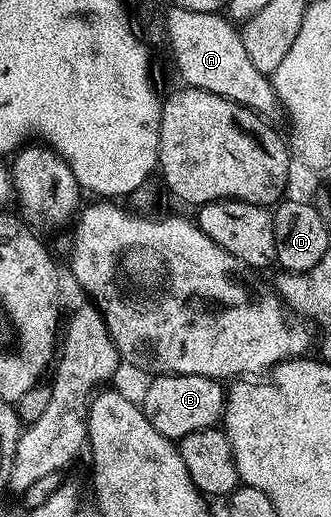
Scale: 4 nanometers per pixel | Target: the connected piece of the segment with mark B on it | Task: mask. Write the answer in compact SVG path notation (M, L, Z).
M156 375L141 398L143 415L166 439L178 441L197 429L216 426L222 420L225 387L220 380L200 375Z

